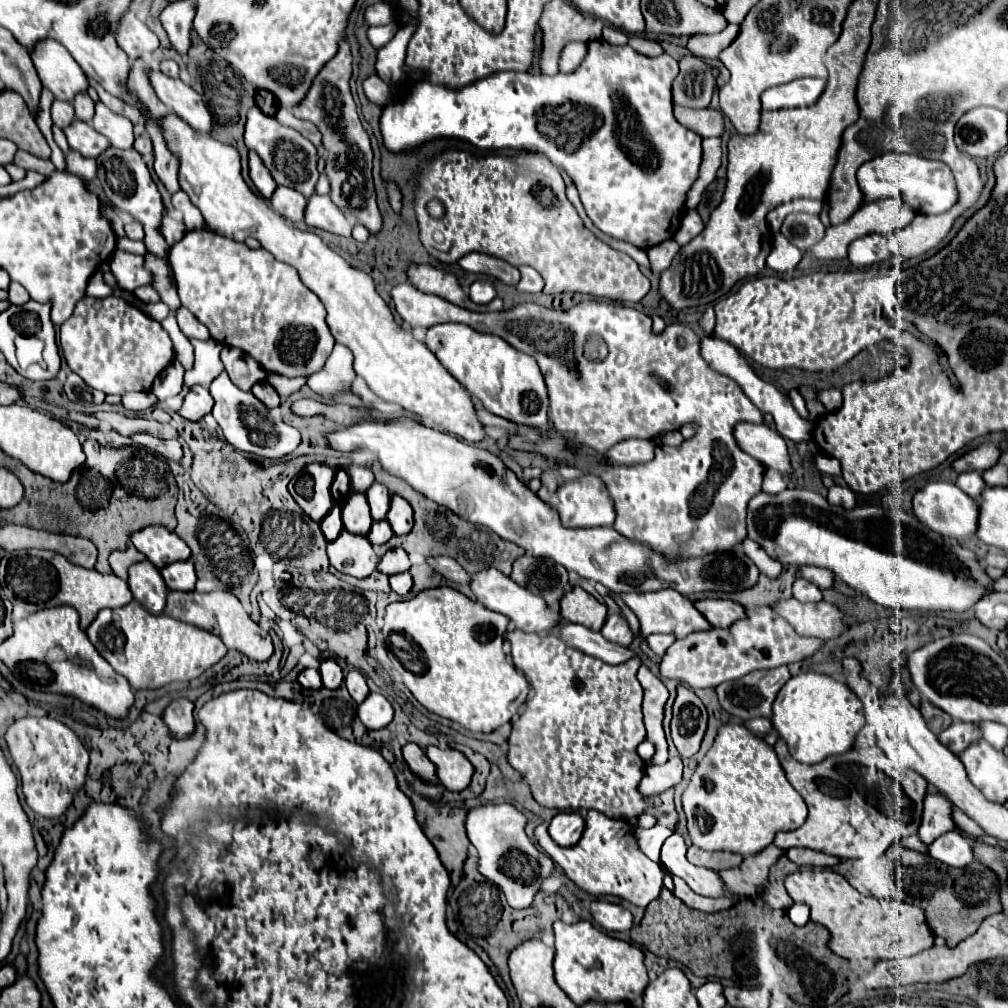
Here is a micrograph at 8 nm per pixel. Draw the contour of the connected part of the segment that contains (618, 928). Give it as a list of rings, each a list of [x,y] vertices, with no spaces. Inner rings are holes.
[[[593,900],[591,902],[591,914],[593,914],[595,922],[609,932],[623,932],[623,930],[629,930],[633,926],[631,912],[619,904]]]

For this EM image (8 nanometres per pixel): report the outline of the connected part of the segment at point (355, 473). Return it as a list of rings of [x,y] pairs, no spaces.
[[[349,466],[347,474],[351,478],[351,488],[355,492],[361,492],[361,494],[375,482],[373,472],[369,468],[365,468],[365,466]]]

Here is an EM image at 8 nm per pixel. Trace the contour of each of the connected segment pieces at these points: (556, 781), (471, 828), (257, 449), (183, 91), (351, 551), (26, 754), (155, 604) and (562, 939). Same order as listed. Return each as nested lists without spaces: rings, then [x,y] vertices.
[[[521,630],[509,632],[509,642],[513,664],[527,676],[535,694],[525,704],[525,712],[519,716],[519,720],[513,722],[513,730],[507,740],[507,762],[529,784],[537,804],[557,810],[597,810],[607,818],[621,820],[631,820],[645,814],[651,808],[647,798],[639,792],[645,762],[635,752],[645,740],[641,716],[643,690],[635,678],[641,660],[633,658],[625,664],[609,666],[565,646],[559,636],[525,634]]]
[[[485,804],[485,806],[475,806],[469,810],[467,818],[465,818],[465,832],[469,842],[477,848],[479,854],[479,872],[493,882],[503,894],[505,900],[511,908],[529,908],[533,904],[535,894],[541,890],[541,882],[545,878],[549,878],[553,874],[553,860],[549,856],[545,856],[541,850],[535,848],[535,844],[527,838],[525,834],[525,826],[527,826],[527,818],[521,810],[517,810],[513,804]]]
[[[221,372],[213,382],[211,382],[211,396],[215,400],[213,406],[213,418],[217,420],[217,424],[221,426],[225,440],[235,446],[241,452],[251,452],[257,456],[265,456],[265,458],[283,458],[287,454],[291,454],[299,442],[301,436],[299,432],[285,424],[285,422],[275,422],[269,418],[269,410],[251,394],[251,392],[243,392],[239,390],[227,376],[227,372]]]
[[[149,70],[147,72],[149,84],[157,98],[171,108],[181,120],[185,120],[191,128],[209,132],[213,118],[203,102],[203,98],[187,86],[181,78],[169,78],[161,70]]]
[[[343,530],[337,540],[327,544],[327,556],[333,568],[353,578],[369,578],[379,564],[369,540],[365,536],[349,534],[347,530]]]
[[[21,718],[9,726],[5,740],[21,774],[21,790],[27,806],[45,818],[59,818],[73,800],[75,790],[85,784],[89,752],[65,724],[51,718]]]
[[[137,562],[129,568],[129,580],[127,580],[133,598],[141,602],[151,614],[161,614],[165,608],[165,596],[167,586],[159,574],[159,570],[149,562]]]
[[[557,920],[553,928],[557,950],[553,960],[555,982],[577,1006],[587,1000],[633,1002],[641,998],[645,986],[649,984],[649,978],[643,964],[643,952],[637,946],[615,940],[585,920],[575,924],[563,924],[561,920]]]

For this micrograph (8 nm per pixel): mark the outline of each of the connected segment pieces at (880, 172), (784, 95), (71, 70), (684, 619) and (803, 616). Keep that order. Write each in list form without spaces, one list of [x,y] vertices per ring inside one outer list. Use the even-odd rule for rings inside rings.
[[[887,152],[883,156],[877,156],[869,162],[865,162],[857,170],[857,182],[863,194],[861,204],[869,204],[887,196],[899,196],[905,200],[915,212],[921,214],[941,214],[949,210],[957,202],[957,190],[955,180],[949,170],[949,166],[941,160],[929,160],[913,154],[897,154]]]
[[[797,78],[789,84],[769,88],[761,94],[763,110],[781,110],[781,108],[801,108],[817,102],[825,88],[821,78]]]
[[[37,42],[29,54],[43,88],[51,90],[57,100],[71,102],[75,94],[87,90],[85,72],[59,42]]]
[[[657,590],[647,594],[621,594],[623,602],[633,610],[633,614],[641,622],[641,634],[647,638],[649,634],[675,634],[675,638],[685,638],[691,632],[709,630],[709,622],[693,608],[691,600],[681,596],[675,590]]]
[[[789,598],[781,600],[773,610],[785,618],[799,636],[813,634],[813,638],[833,640],[847,630],[841,608],[825,600],[817,604],[803,604],[795,598]]]

